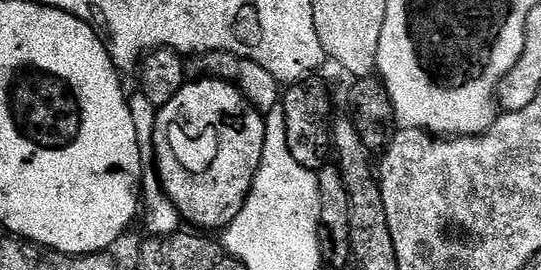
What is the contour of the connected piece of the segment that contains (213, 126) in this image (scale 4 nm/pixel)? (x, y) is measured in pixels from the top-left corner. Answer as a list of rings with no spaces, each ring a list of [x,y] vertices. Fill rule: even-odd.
[[[217,79],[188,80],[181,91],[169,99],[169,103],[158,106],[156,113],[159,114],[155,117],[153,161],[159,167],[159,182],[175,204],[180,218],[199,231],[226,229],[233,219],[237,219],[259,170],[267,130],[264,114],[253,108],[249,99],[245,99],[238,84]]]

